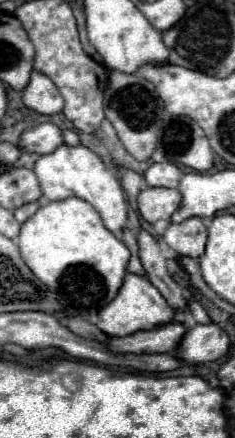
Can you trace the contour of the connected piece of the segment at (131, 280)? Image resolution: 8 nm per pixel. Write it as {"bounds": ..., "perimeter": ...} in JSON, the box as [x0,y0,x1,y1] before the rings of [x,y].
{"bounds":[99,274,175,336],"perimeter":[[[127,274],[125,282],[115,296],[113,302],[109,302],[101,312],[99,312],[99,328],[107,336],[129,336],[141,330],[153,330],[157,326],[169,324],[175,316],[175,310],[167,304],[167,300],[161,296],[161,292],[145,278],[139,274]]]}

